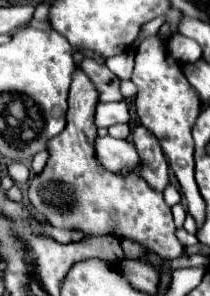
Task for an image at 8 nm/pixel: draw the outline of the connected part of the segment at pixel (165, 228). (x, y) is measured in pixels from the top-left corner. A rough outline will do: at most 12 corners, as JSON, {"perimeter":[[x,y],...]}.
{"perimeter":[[82,70],[32,208],[86,236],[180,258],[171,208],[94,158],[98,94]]}

